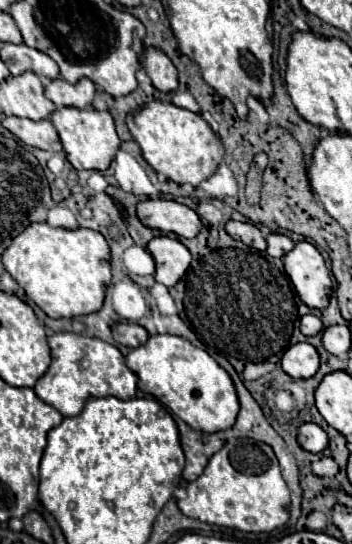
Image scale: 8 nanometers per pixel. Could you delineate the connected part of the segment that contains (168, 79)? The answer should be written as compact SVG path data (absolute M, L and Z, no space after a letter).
M145 48L141 52L141 64L149 78L153 80L153 86L163 92L173 92L177 88L177 68L171 62L167 54L159 48Z

